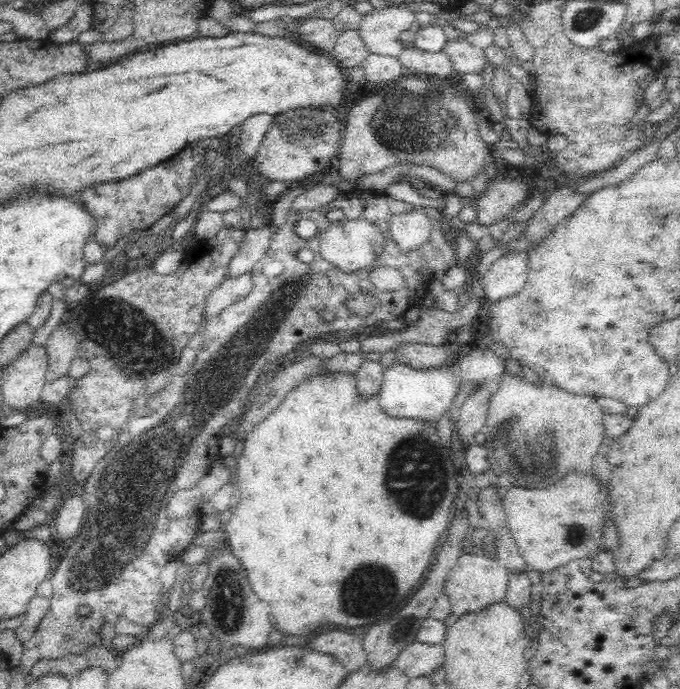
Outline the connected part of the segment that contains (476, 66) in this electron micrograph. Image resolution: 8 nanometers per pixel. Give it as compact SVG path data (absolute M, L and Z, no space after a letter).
M456 34L448 37L442 51L450 56L450 61L460 75L481 74L484 66L490 66L484 50L472 46L466 39L458 39Z

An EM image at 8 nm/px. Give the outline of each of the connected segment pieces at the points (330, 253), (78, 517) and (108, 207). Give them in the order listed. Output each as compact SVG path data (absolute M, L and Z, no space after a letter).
M364 220L331 224L320 236L321 257L342 272L356 272L371 264L384 249L383 233Z
M73 492L71 498L66 498L55 516L53 526L50 525L53 544L75 537L81 531L86 512L87 505L82 494Z
M181 150L172 158L159 162L150 168L134 174L124 180L102 182L80 192L83 208L95 218L95 231L92 238L98 242L105 253L120 238L131 235L136 230L145 232L156 224L160 218L169 214L173 208L190 194L194 172L204 164L204 154L192 150Z

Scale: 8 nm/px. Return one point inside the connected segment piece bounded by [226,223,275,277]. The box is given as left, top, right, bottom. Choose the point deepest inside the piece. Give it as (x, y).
(256, 242)

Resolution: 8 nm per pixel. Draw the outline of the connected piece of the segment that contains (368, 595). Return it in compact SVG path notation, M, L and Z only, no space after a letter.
M316 373L292 388L282 404L275 408L272 414L258 422L252 433L240 442L238 471L234 474L235 507L227 522L222 524L221 530L226 534L225 539L232 554L239 558L244 571L248 572L247 578L252 584L254 594L270 604L270 618L276 630L290 636L306 636L322 626L370 627L392 618L402 608L406 598L412 592L416 592L416 588L420 586L420 582L429 571L439 544L443 541L450 522L448 516L450 507L454 501L454 494L458 492L458 484L454 480L456 478L454 468L458 466L454 466L450 460L452 450L449 444L442 442L436 432L436 426L430 426L413 418L392 418L392 416L388 418L380 408L377 394L362 400L357 393L354 374Z

